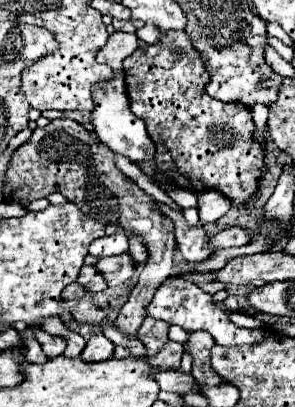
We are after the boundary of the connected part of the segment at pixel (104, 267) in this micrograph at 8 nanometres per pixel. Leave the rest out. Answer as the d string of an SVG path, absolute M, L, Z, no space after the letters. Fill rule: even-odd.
M123 253L123 255L115 255L115 257L105 257L97 261L97 273L101 277L105 277L107 287L117 287L123 285L125 281L129 281L135 273L135 263L133 259Z

